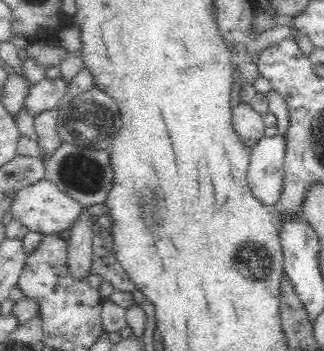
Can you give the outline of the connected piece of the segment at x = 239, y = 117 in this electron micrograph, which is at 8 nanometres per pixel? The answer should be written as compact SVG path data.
M240 102L232 108L232 124L240 140L250 149L264 136L263 116L252 109L252 104Z

